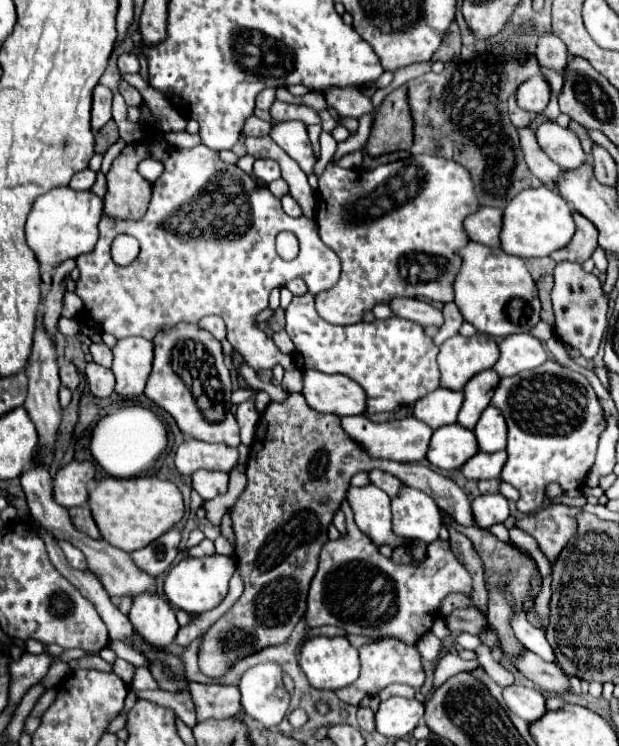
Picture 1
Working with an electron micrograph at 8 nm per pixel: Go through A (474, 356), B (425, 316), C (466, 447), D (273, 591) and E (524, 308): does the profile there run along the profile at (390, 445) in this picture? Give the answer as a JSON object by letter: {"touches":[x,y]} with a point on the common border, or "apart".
{"A":"apart","B":"apart","C":{"touches":[428,445]},"D":{"touches":[369,454]},"E":"apart"}

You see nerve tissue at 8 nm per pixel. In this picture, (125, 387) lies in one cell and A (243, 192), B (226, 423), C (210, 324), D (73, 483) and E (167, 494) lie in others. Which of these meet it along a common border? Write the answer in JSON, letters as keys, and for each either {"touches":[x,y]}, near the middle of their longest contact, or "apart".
{"A":{"touches":[136,336]},"B":{"touches":[151,369]},"C":"apart","D":"apart","E":"apart"}

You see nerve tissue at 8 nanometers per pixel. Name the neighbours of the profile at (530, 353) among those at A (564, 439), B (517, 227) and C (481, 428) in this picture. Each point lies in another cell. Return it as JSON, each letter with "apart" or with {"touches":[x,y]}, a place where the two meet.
{"A":{"touches":[525,370]},"B":"apart","C":"apart"}

